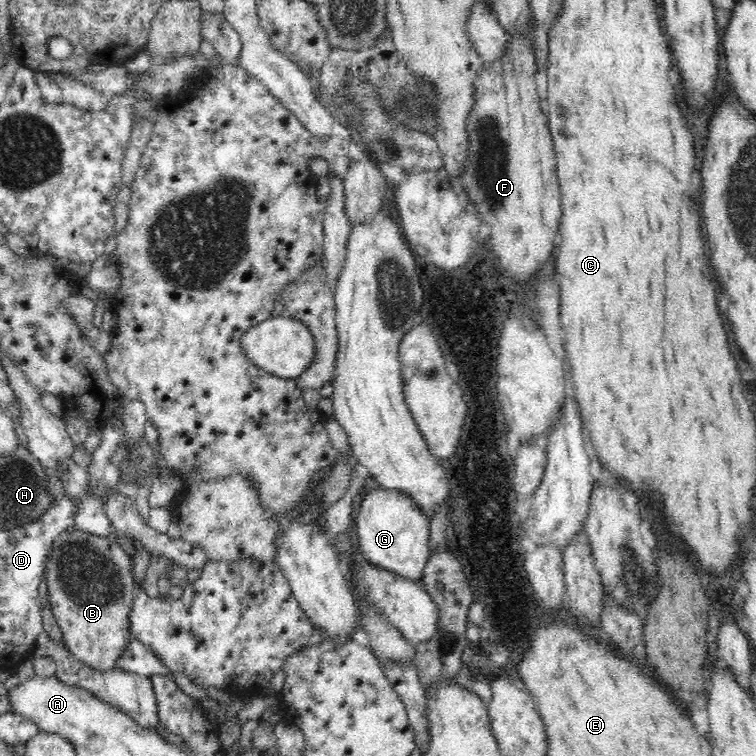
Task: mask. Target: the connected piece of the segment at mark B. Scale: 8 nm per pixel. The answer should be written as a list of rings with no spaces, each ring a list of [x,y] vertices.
[[[76,526],[65,530],[53,542],[45,570],[47,597],[54,618],[63,632],[65,646],[75,662],[106,672],[115,668],[116,660],[126,653],[128,644],[133,639],[130,634],[129,616],[136,593],[132,560],[130,547],[121,545],[110,537],[84,532]]]

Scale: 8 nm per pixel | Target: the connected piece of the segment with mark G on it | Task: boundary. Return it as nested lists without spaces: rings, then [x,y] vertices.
[[[376,489],[376,490],[370,490],[362,499],[360,502],[360,508],[358,508],[358,511],[356,512],[356,530],[358,530],[358,538],[359,538],[359,550],[363,554],[363,557],[370,561],[373,565],[376,565],[376,567],[380,567],[381,569],[386,569],[388,571],[392,571],[392,573],[396,573],[402,577],[406,577],[412,581],[420,581],[420,578],[422,576],[424,567],[427,565],[431,550],[430,546],[428,546],[428,542],[430,542],[430,524],[429,524],[429,518],[422,513],[422,510],[420,508],[416,507],[416,503],[412,501],[410,498],[410,495],[404,493],[404,491],[396,490],[396,489]]]

